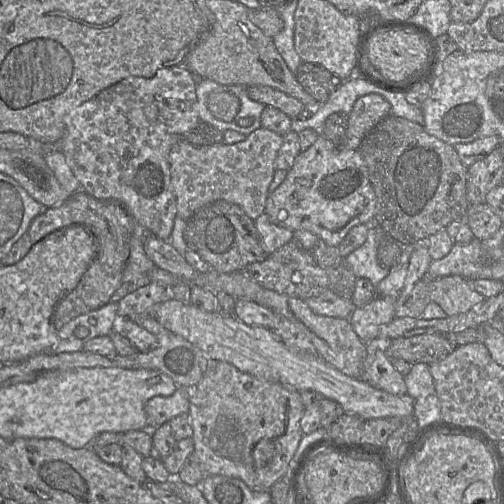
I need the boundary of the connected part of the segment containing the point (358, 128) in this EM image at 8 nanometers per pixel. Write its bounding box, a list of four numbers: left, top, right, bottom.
[345,93,391,150]

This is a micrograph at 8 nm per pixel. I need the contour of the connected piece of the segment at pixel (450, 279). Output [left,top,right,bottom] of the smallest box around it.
[428,275,485,316]

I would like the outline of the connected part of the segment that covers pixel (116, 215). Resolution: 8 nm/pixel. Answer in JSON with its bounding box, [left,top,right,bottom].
[27,190,136,310]

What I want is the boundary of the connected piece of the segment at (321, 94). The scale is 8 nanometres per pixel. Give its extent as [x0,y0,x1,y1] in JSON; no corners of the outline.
[293,61,343,104]

